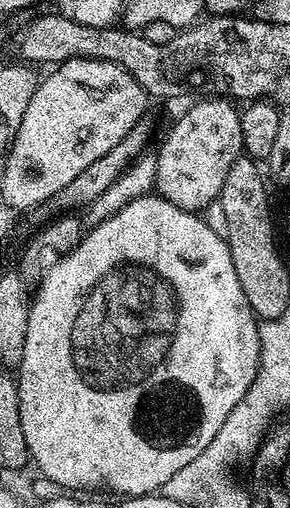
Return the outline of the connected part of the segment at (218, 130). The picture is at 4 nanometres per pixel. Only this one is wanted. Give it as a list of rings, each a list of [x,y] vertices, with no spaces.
[[[219,95],[199,100],[203,101],[189,106],[187,113],[181,114],[176,119],[175,126],[168,131],[167,138],[163,141],[163,150],[157,153],[159,170],[155,176],[154,188],[154,192],[169,203],[173,203],[173,207],[181,207],[181,211],[190,213],[199,213],[209,203],[219,199],[221,187],[225,187],[225,177],[229,175],[229,167],[245,153],[239,118],[240,110],[230,100]]]

